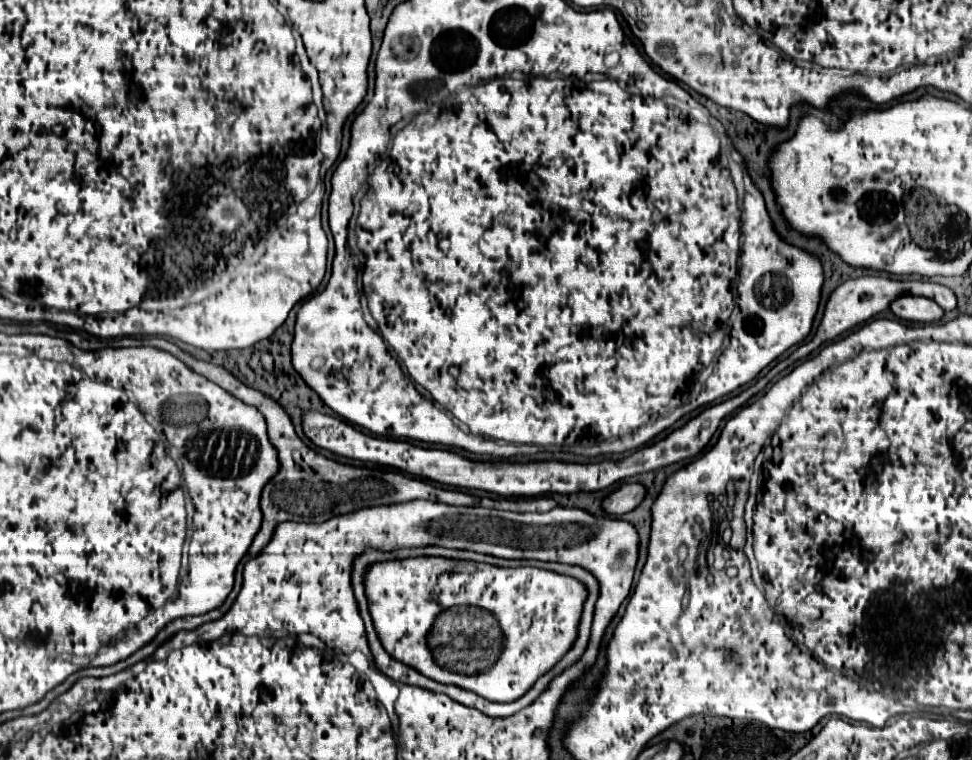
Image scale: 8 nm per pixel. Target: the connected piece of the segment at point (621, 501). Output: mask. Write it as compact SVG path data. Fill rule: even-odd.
M627 483L617 491L613 491L609 497L605 497L603 509L611 517L621 517L627 511L635 509L645 497L647 497L647 487L643 483Z

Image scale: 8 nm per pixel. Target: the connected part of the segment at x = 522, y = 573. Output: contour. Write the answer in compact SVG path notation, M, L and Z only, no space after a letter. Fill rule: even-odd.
M407 557L407 559L391 559L391 561L379 561L371 563L365 569L363 585L365 595L369 603L369 613L377 631L377 637L383 645L383 649L399 663L405 663L407 667L419 671L421 675L445 683L445 685L457 685L465 691L473 691L479 697L495 703L513 703L521 699L535 681L551 671L559 659L565 657L565 653L575 645L583 603L587 599L587 587L569 577L555 571L547 571L541 567L495 567L489 563L475 563L475 561L461 561L461 571L449 573L449 569L457 561L447 561L439 557ZM459 603L479 603L479 607L487 607L487 611L495 611L499 615L499 623L503 623L503 635L507 635L507 647L503 647L503 659L491 667L491 671L485 671L483 675L473 675L471 679L459 679L459 675L447 675L447 671L439 671L435 663L431 663L431 651L423 647L423 639L427 637L431 623L435 615L439 613L439 607L451 607Z

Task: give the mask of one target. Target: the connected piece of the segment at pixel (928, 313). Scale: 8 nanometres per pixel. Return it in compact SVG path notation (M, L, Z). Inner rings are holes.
M903 295L895 299L891 305L891 311L903 319L903 321L913 321L913 323L935 323L945 317L945 311L927 297L917 297L917 295Z

